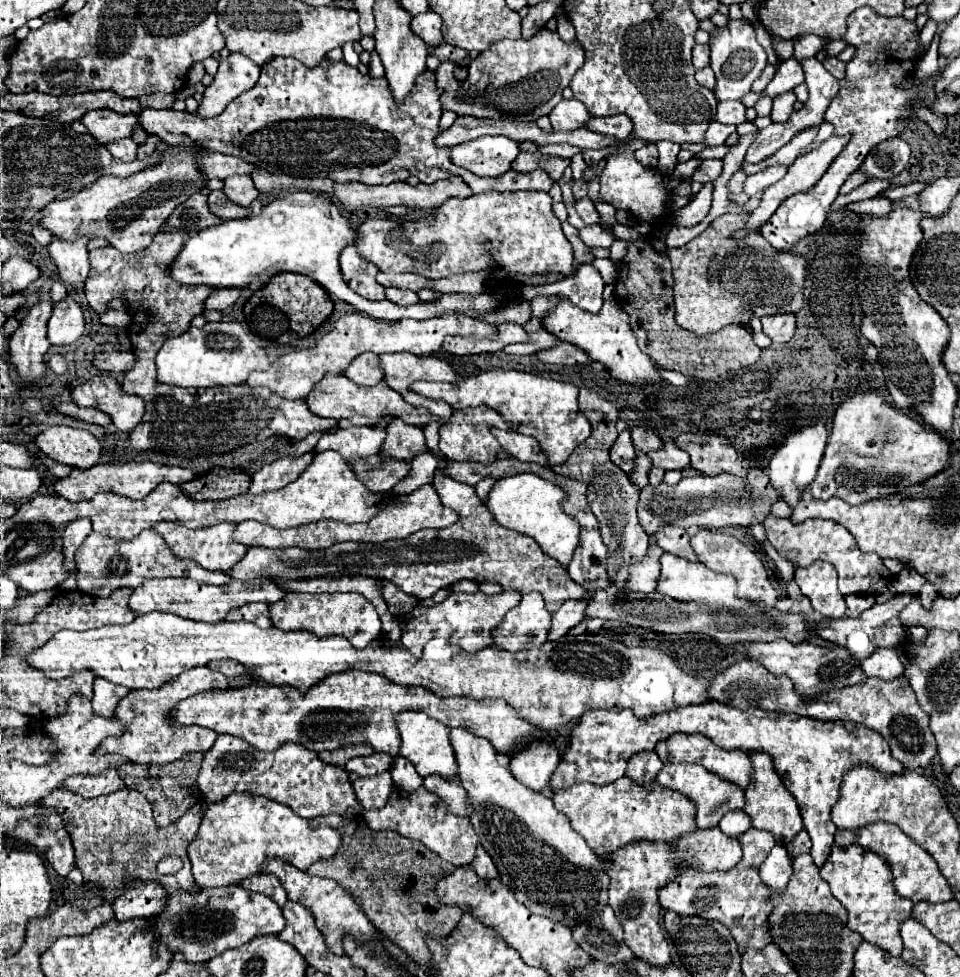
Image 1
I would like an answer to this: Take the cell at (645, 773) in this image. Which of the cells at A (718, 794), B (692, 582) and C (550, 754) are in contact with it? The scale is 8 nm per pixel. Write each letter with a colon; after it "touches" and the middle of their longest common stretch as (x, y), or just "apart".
A: touches (657, 773)
B: apart
C: apart

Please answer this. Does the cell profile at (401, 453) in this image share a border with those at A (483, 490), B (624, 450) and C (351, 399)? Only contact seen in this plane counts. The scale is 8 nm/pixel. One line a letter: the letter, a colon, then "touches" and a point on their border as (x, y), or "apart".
A: apart
B: apart
C: touches (407, 422)

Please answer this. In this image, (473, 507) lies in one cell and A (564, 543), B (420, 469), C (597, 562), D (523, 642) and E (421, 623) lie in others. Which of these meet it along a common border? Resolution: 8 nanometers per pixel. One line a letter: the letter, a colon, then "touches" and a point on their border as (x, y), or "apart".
A: touches (523, 533)
B: touches (435, 470)
C: touches (576, 581)
D: touches (542, 598)
E: touches (513, 589)

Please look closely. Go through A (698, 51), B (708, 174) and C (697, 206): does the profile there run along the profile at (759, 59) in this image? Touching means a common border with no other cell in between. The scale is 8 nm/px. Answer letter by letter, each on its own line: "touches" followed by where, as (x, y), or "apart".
A: touches (710, 53)
B: apart
C: apart

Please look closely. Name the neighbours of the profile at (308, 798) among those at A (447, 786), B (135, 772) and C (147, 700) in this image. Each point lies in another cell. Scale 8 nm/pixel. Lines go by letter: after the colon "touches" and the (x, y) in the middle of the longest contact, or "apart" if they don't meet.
A: apart
B: touches (196, 777)
C: touches (213, 744)

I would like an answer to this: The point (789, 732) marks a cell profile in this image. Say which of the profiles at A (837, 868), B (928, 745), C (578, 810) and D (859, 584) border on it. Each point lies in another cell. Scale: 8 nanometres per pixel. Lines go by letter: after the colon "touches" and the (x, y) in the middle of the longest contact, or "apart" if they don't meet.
A: touches (828, 857)
B: touches (877, 733)
C: touches (587, 781)
D: apart

